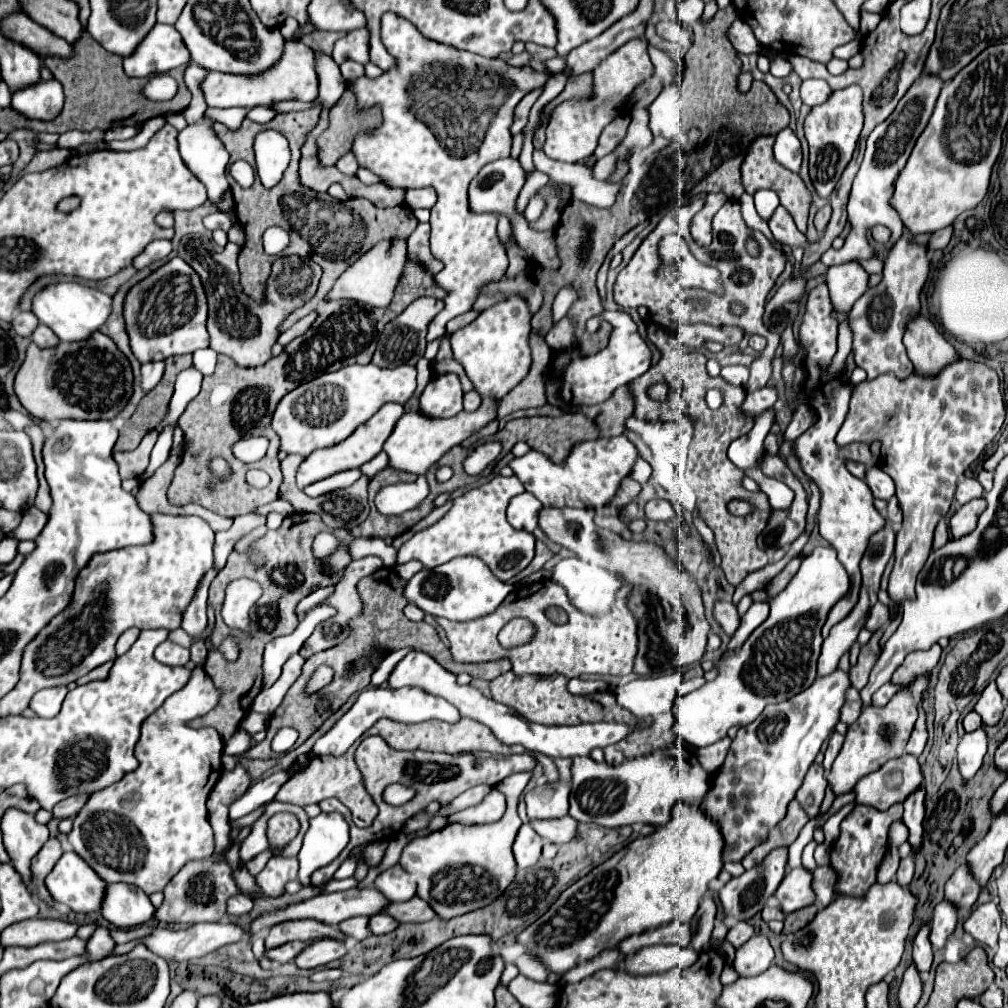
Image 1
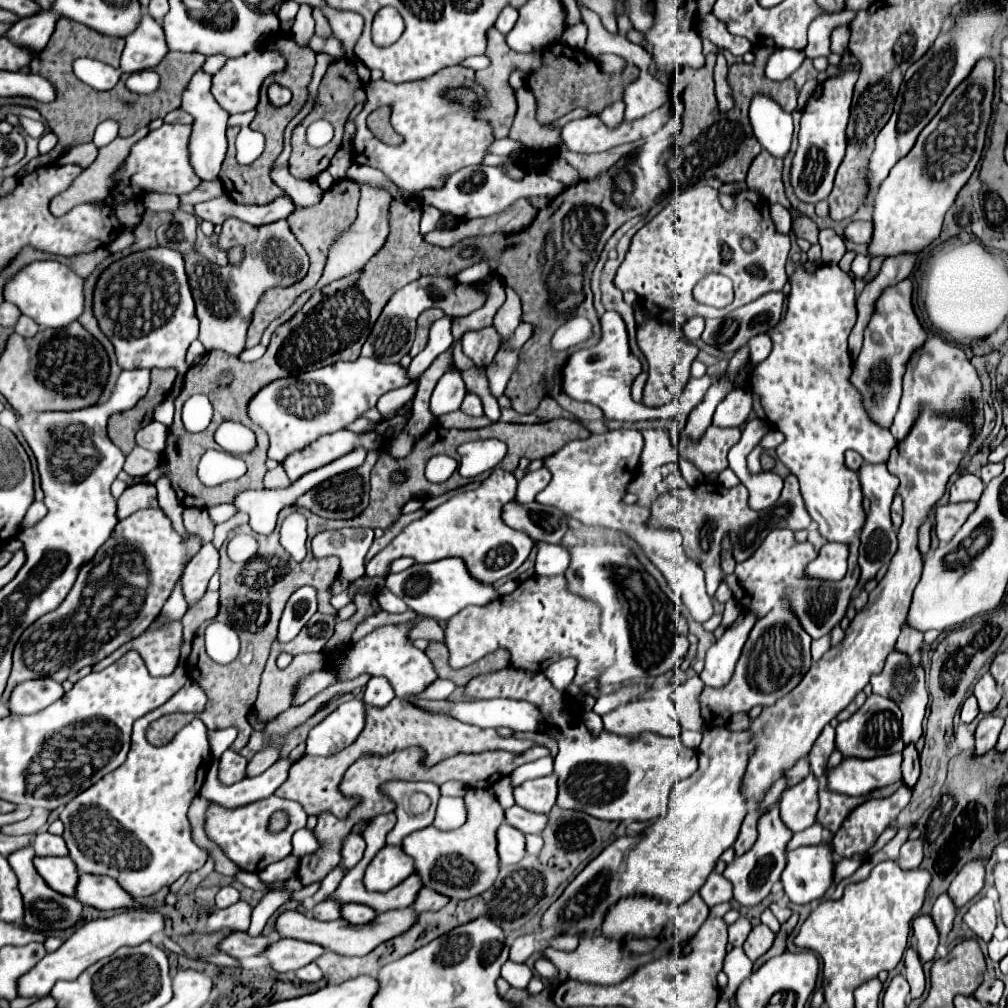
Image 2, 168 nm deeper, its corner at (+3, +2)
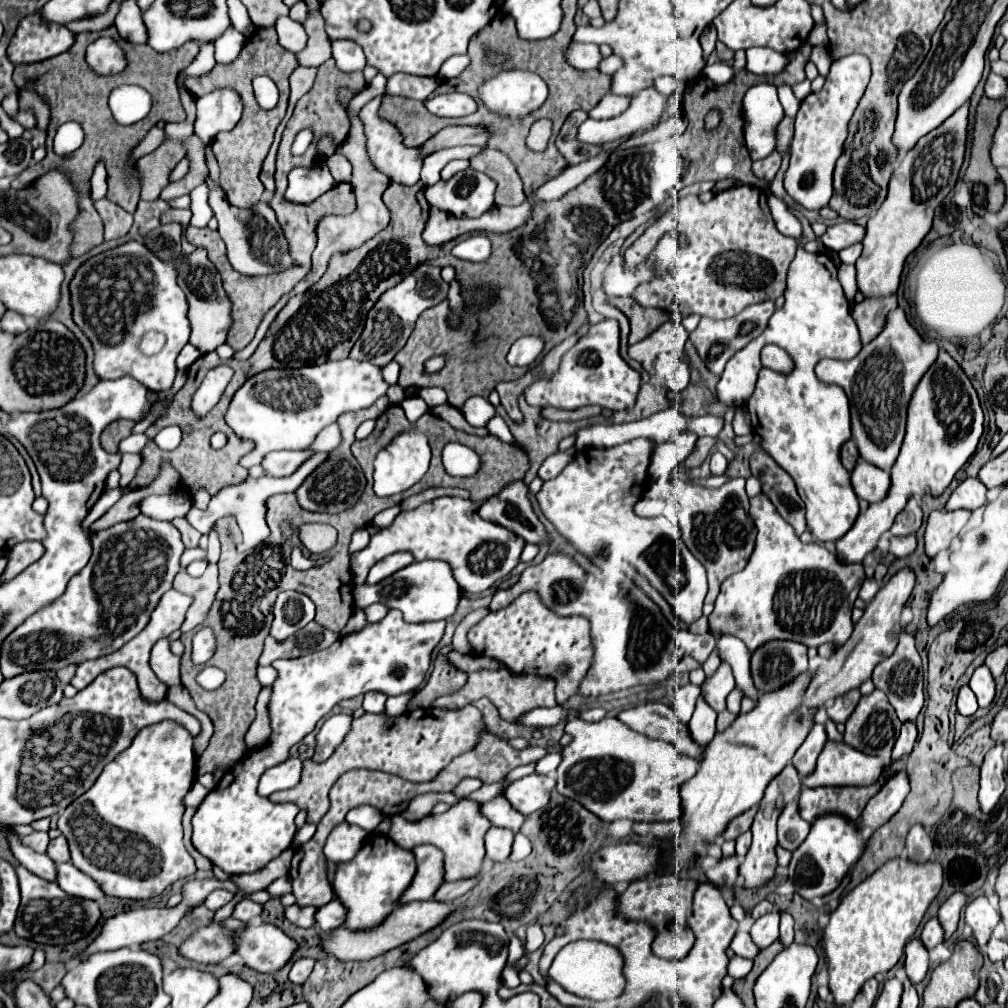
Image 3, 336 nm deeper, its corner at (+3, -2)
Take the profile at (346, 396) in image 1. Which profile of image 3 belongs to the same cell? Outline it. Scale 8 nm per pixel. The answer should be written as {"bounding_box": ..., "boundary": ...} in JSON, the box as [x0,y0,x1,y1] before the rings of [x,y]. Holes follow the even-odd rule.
{"bounding_box":[224,359,388,469],"boundary":[[[342,359],[300,369],[266,369],[248,377],[234,393],[224,421],[240,439],[254,443],[254,449],[240,459],[240,465],[250,469],[260,465],[264,453],[306,449],[324,427],[338,419],[338,415],[366,409],[378,397],[386,395],[386,391],[388,385],[380,377],[380,367],[368,361]]]}

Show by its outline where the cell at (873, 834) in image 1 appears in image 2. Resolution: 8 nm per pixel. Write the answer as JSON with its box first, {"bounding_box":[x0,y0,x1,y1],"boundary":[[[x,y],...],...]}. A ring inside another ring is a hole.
{"bounding_box":[832,787,912,857],"boundary":[[[900,787],[892,797],[884,799],[884,801],[866,801],[866,803],[862,803],[860,807],[856,807],[856,809],[844,819],[842,827],[834,833],[834,839],[832,839],[832,843],[834,843],[834,853],[836,853],[838,857],[866,855],[866,853],[874,847],[874,843],[876,843],[876,839],[880,837],[880,833],[882,833],[892,821],[896,821],[898,813],[908,805],[910,795],[912,795],[912,793],[910,793],[908,789]]]}

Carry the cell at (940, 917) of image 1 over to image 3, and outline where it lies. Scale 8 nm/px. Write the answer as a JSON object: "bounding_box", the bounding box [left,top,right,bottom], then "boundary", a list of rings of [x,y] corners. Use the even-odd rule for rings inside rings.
{"bounding_box":[904,939,928,985],"boundary":[[[912,939],[904,949],[904,969],[912,985],[918,985],[928,971],[928,951],[920,945],[920,939]]]}

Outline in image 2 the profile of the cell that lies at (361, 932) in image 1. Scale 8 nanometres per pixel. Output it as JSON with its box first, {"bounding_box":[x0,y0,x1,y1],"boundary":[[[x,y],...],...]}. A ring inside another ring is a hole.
{"bounding_box":[314,901,342,921],"boundary":[[[322,901],[314,907],[314,917],[320,921],[332,921],[332,919],[342,919],[340,905],[336,901]]]}

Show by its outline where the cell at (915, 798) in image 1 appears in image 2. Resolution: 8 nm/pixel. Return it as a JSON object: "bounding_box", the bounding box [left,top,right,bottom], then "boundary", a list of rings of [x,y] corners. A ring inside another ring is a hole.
{"bounding_box":[902,745,920,791],"boundary":[[[908,745],[904,751],[904,771],[902,771],[902,777],[904,777],[904,785],[914,791],[916,783],[918,783],[918,777],[920,777],[920,761],[918,761],[918,751],[914,745]]]}

